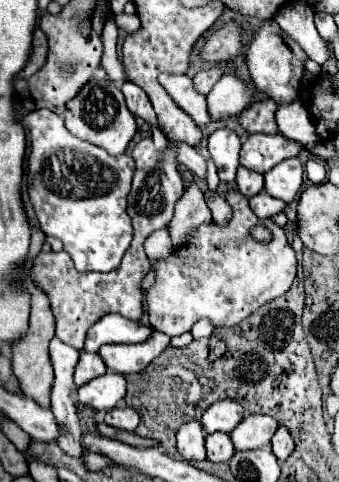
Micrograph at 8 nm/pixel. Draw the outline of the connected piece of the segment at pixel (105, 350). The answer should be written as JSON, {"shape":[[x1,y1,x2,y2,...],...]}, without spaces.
{"shape":[[153,331,153,335,149,335,149,339,145,339,143,343,103,345,99,349,99,355,111,371,119,375,129,375,143,371,155,357,159,357,159,353,167,345,169,345,169,337]]}

